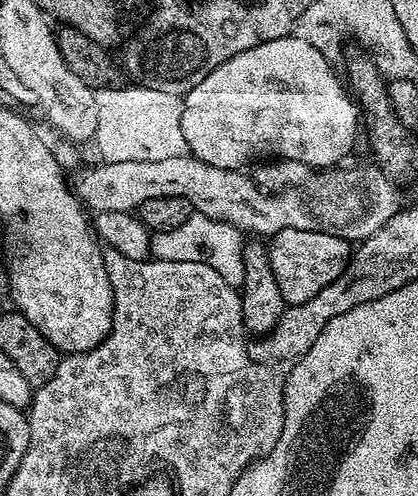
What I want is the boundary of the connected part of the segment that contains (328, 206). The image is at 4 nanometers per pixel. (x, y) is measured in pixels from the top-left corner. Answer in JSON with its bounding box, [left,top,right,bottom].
[72,153,400,244]

